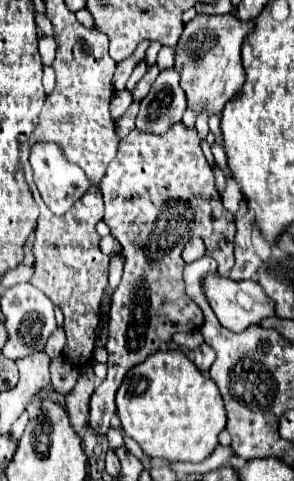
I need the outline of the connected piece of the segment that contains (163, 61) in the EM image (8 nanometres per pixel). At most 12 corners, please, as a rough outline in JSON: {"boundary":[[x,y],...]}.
{"boundary":[[162,47],[158,53],[158,69],[174,65],[174,49]]}

